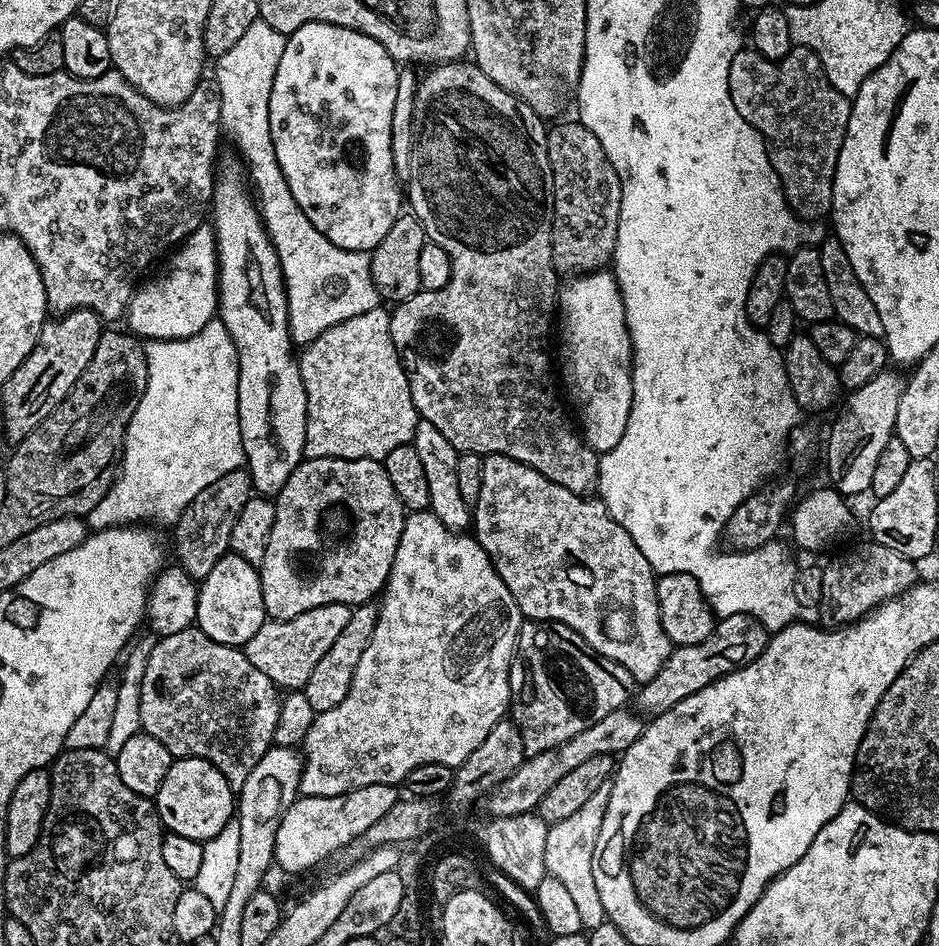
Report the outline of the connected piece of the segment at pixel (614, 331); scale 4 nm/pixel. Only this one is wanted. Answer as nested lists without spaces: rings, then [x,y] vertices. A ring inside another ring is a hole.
[[[611,271],[573,275],[567,282],[558,292],[562,316],[564,312],[564,321],[558,324],[558,376],[563,391],[566,396],[568,391],[576,407],[575,419],[584,440],[596,453],[603,454],[618,446],[630,418],[632,339],[626,326],[620,287]]]

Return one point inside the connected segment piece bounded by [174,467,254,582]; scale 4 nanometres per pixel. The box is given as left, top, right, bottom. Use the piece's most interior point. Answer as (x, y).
(203, 532)

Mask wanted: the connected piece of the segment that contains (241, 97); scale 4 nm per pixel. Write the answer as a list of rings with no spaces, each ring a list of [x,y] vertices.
[[[254,21],[242,33],[242,38],[215,61],[214,87],[220,93],[220,123],[223,131],[236,143],[235,151],[246,169],[264,228],[272,239],[284,275],[284,289],[288,299],[288,325],[293,345],[306,346],[330,326],[346,322],[366,310],[374,310],[382,300],[370,274],[371,255],[367,252],[342,250],[316,229],[314,222],[302,214],[302,206],[294,202],[290,186],[278,166],[274,142],[270,138],[270,90],[282,50],[286,50],[288,36],[274,30],[266,21]]]

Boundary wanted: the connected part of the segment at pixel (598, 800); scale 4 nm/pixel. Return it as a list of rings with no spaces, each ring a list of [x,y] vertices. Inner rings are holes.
[[[611,783],[598,786],[598,791],[570,818],[553,823],[546,834],[546,873],[558,878],[558,882],[562,882],[564,889],[570,893],[570,899],[582,917],[584,930],[606,923],[602,898],[594,882],[594,846],[598,846],[598,830],[602,830],[602,818],[606,818],[611,789]]]

